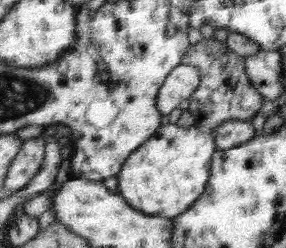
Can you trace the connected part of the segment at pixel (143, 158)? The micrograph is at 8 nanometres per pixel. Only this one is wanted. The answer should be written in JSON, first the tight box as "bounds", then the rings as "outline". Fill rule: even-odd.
{"bounds":[117,122,219,218],"outline":[[[167,122],[141,151],[133,151],[133,159],[125,163],[125,171],[117,174],[118,194],[137,210],[149,215],[175,218],[190,209],[205,191],[211,175],[211,157],[219,148],[211,132],[195,127],[179,127]]]}

